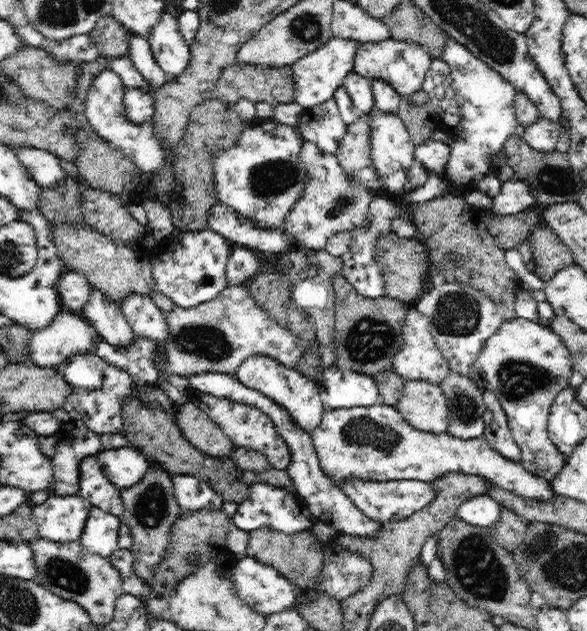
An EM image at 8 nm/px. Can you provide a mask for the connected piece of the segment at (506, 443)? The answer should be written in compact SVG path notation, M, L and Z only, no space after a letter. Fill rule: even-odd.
M482 389L482 394L485 406L493 412L491 423L484 429L485 439L503 457L507 457L511 461L519 462L521 459L521 450L515 443L510 432L508 418L502 409L501 403L489 389Z

